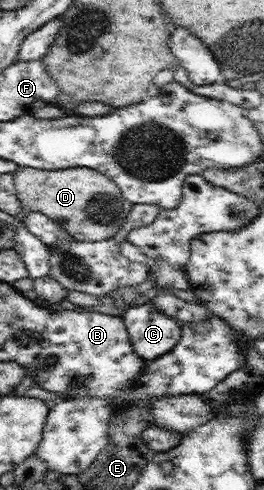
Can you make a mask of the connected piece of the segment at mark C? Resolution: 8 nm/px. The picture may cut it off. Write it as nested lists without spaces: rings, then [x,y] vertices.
[[[152,302],[129,307],[122,318],[133,349],[145,363],[171,353],[181,339],[182,327]]]

